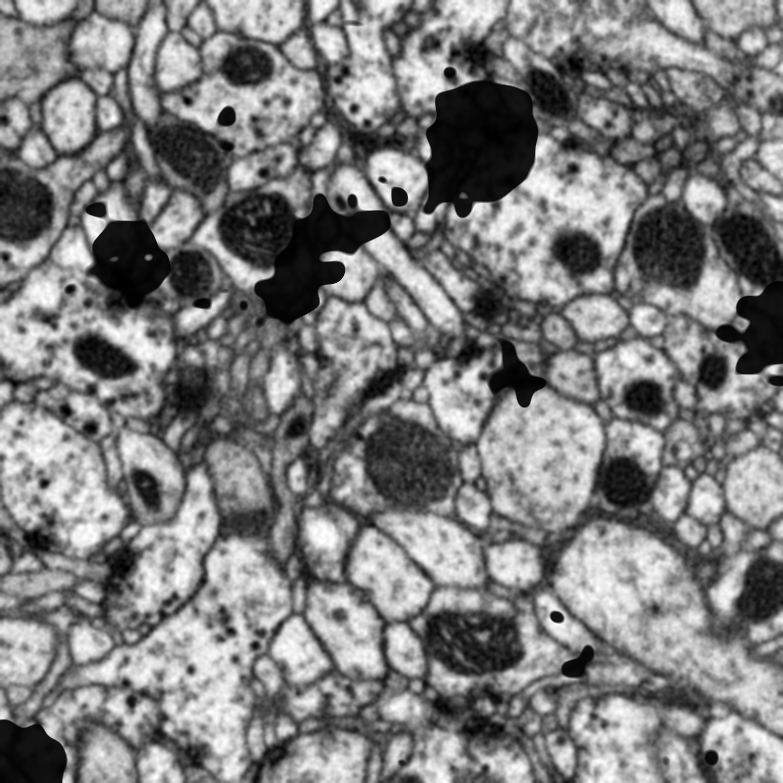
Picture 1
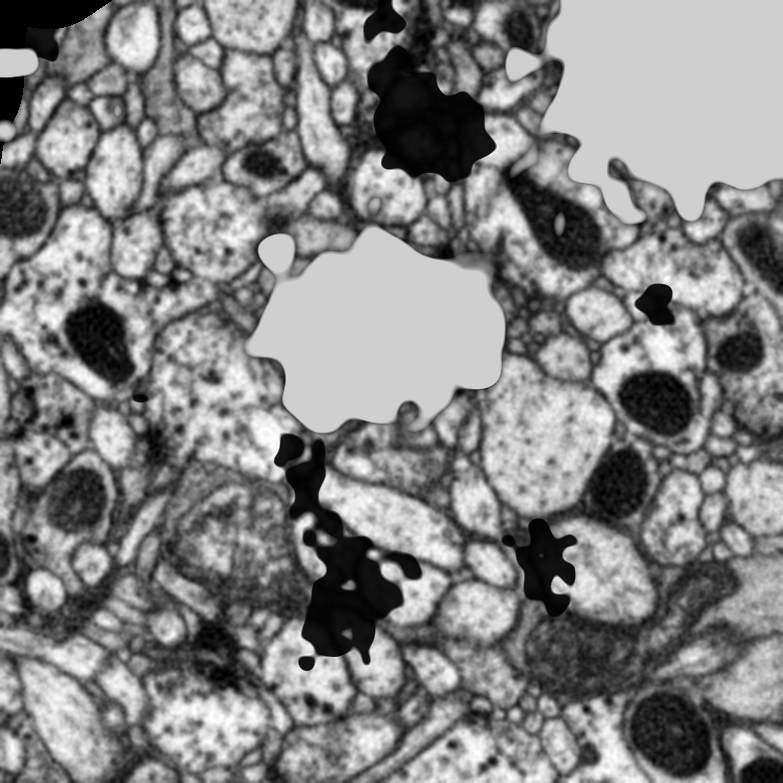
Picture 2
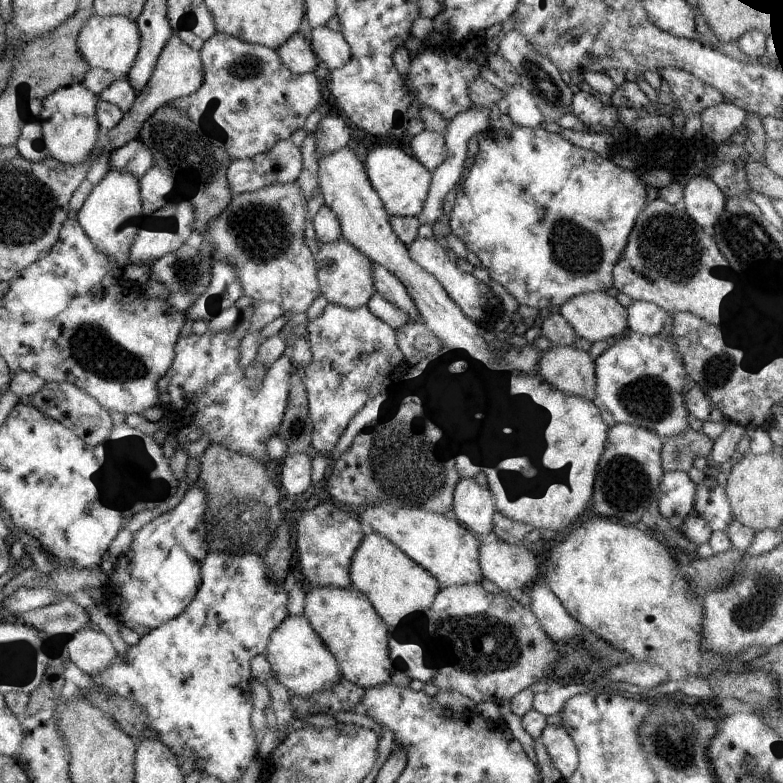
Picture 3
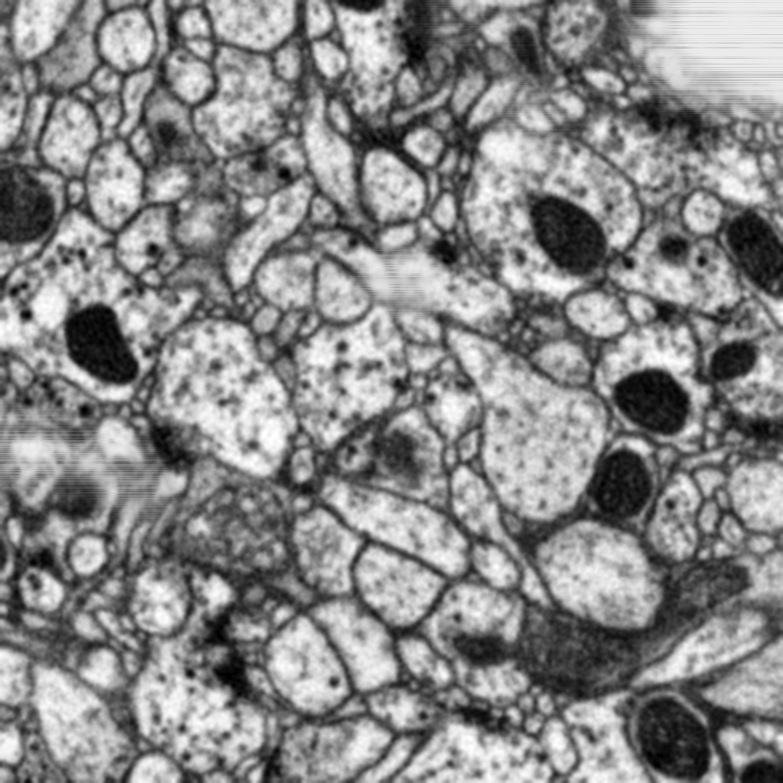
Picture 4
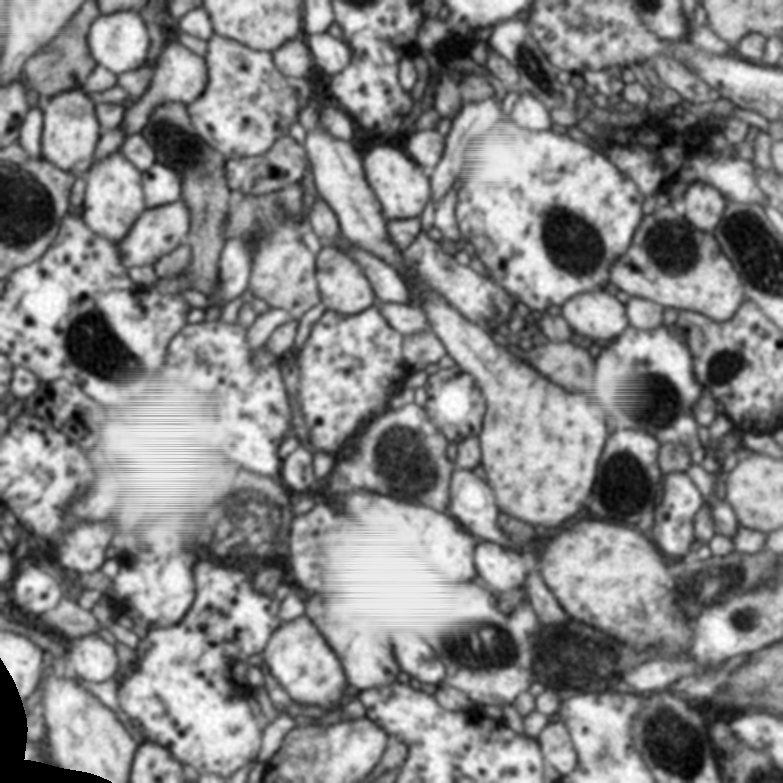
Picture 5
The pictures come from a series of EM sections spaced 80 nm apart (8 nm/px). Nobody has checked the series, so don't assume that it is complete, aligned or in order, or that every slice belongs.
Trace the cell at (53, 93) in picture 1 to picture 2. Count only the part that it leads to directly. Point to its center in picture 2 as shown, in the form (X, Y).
(68, 140)

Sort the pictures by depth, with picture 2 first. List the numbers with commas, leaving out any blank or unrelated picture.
2, 4, 5, 3, 1

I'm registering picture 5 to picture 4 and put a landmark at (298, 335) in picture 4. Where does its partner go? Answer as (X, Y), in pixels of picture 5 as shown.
(298, 335)

